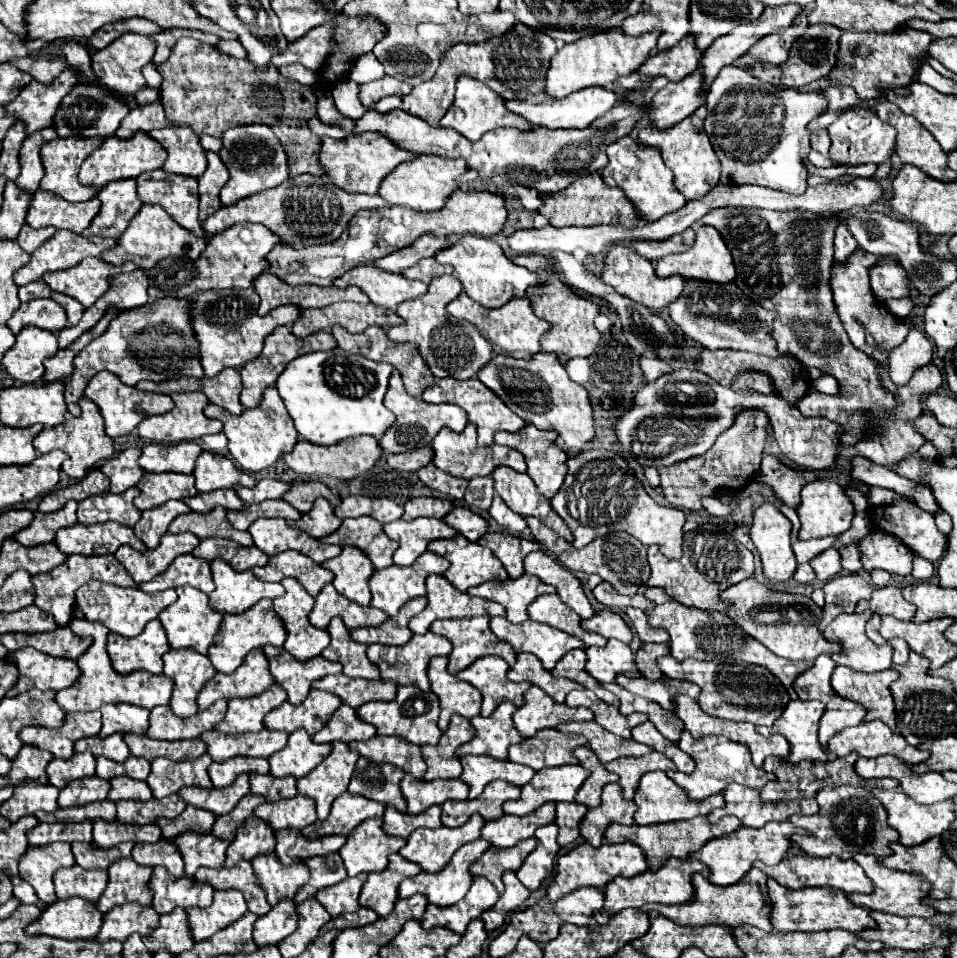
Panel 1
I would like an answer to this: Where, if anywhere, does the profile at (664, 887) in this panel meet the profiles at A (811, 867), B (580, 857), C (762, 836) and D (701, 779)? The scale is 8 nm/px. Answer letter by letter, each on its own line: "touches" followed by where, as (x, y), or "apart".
A: apart
B: touches (623, 877)
C: touches (701, 862)
D: apart

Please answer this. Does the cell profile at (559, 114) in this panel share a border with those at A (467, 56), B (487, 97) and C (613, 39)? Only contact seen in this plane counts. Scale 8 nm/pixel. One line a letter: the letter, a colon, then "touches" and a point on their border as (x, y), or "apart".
A: touches (526, 97)
B: touches (518, 114)
C: touches (573, 92)

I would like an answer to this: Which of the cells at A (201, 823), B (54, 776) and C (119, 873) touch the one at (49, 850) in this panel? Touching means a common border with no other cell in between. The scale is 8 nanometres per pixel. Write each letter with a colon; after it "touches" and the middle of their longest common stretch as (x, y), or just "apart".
A: apart
B: apart
C: apart

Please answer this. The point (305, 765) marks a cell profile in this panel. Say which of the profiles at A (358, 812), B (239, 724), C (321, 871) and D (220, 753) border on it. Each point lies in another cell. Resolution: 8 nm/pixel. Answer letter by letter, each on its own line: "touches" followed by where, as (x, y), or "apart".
A: apart
B: apart
C: apart
D: touches (280, 749)

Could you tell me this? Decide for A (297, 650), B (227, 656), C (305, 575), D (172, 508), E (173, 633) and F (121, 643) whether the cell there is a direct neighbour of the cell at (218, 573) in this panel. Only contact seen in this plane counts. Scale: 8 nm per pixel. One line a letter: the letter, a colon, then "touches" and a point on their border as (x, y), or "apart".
A: touches (284, 591)
B: touches (248, 607)
C: touches (262, 579)
D: apart
E: touches (212, 607)
F: apart

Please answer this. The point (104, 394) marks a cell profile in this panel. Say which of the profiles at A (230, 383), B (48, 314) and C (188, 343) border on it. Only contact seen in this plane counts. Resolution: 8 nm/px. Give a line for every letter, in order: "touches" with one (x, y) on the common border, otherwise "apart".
A: touches (152, 391)
B: apart
C: touches (111, 373)

